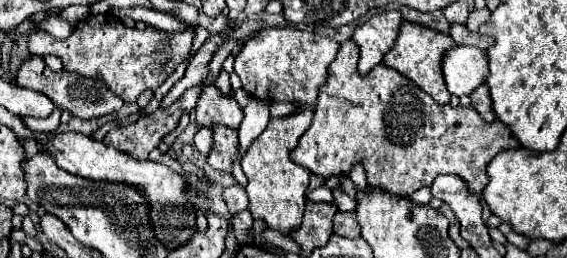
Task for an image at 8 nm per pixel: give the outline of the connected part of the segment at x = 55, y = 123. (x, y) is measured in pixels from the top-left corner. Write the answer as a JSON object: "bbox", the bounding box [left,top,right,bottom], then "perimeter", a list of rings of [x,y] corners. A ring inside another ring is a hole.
{"bbox":[23,107,61,131],"perimeter":[[[55,107],[53,113],[45,119],[33,119],[33,117],[25,117],[23,123],[33,129],[33,131],[57,131],[59,129],[59,119],[61,119],[61,109]]]}

